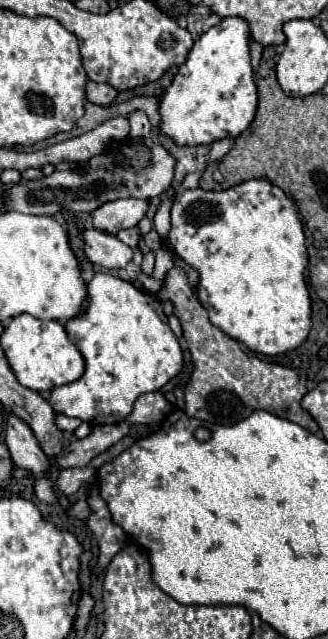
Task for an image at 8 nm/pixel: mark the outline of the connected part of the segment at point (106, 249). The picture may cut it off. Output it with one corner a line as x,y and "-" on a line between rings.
85,229
81,235
85,241
85,255
93,265
105,269
121,269
133,257
131,247
121,243
115,235
103,233
99,229

